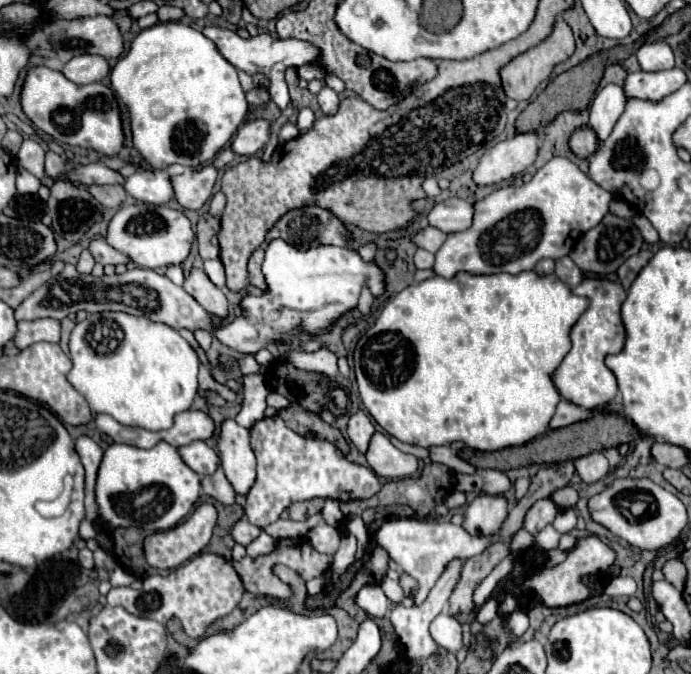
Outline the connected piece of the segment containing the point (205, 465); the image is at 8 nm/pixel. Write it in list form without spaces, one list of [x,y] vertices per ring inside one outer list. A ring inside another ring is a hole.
[[[194,441],[186,447],[180,447],[178,451],[180,451],[180,457],[184,459],[184,463],[190,469],[194,469],[198,475],[212,475],[220,465],[220,457],[204,441]]]

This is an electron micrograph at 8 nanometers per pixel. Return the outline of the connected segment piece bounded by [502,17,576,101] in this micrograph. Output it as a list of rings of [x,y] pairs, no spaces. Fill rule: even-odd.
[[[558,17],[558,25],[554,27],[554,33],[546,41],[542,41],[542,45],[528,49],[526,53],[522,53],[522,57],[516,57],[514,61],[510,61],[510,65],[506,65],[506,69],[502,69],[502,85],[506,89],[506,95],[516,101],[528,101],[534,95],[536,87],[550,77],[552,69],[574,55],[574,49],[576,49],[576,41],[572,29],[562,17]]]

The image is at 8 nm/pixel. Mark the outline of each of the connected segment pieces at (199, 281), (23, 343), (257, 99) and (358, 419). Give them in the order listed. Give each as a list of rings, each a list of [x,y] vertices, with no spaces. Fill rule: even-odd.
[[[192,269],[184,281],[186,293],[190,293],[210,315],[220,321],[228,319],[228,301],[226,295],[208,279],[202,269]]]
[[[44,317],[44,319],[36,319],[36,321],[20,321],[18,323],[18,333],[14,337],[16,347],[24,349],[38,341],[60,343],[60,321]]]
[[[254,87],[252,91],[246,93],[246,101],[248,101],[250,105],[264,103],[264,101],[268,101],[268,91],[266,91],[266,89],[260,89],[260,87]]]
[[[366,413],[350,415],[350,421],[348,421],[348,439],[358,447],[360,453],[368,451],[368,445],[370,445],[370,439],[372,439],[374,431],[376,429],[374,429],[374,425],[368,419]]]

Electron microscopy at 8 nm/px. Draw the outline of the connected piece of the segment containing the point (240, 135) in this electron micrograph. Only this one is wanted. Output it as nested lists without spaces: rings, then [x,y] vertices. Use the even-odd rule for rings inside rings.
[[[252,121],[252,123],[246,123],[238,129],[238,133],[232,137],[230,149],[236,155],[250,157],[250,155],[264,149],[264,145],[268,143],[268,137],[270,137],[268,121]]]

